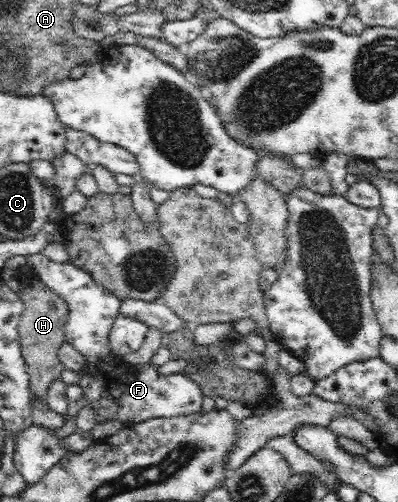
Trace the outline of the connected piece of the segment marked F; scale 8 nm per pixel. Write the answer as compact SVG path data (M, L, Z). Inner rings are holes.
M44 253L30 254L28 266L36 270L36 274L42 278L42 282L51 288L60 298L63 298L70 308L67 319L65 338L82 355L82 368L79 374L78 387L82 389L87 398L87 404L95 410L95 418L98 423L118 419L125 424L134 424L156 418L156 416L186 416L203 410L203 393L199 385L194 383L184 373L160 376L158 370L152 364L132 367L130 364L120 362L120 358L112 354L109 333L119 316L121 300L100 286L93 275L84 269L72 264L70 261L57 263ZM92 378L99 381L99 389L108 386L106 392L90 391Z

